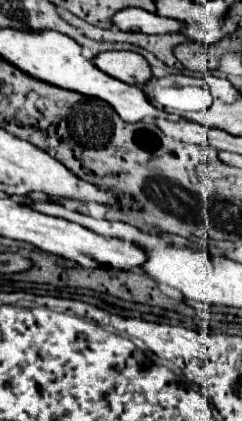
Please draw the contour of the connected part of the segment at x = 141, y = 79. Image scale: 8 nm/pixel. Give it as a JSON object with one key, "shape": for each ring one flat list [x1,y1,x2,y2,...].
{"shape":[[104,51,96,55,94,65,128,85,146,85,152,77,148,61,132,51]]}

